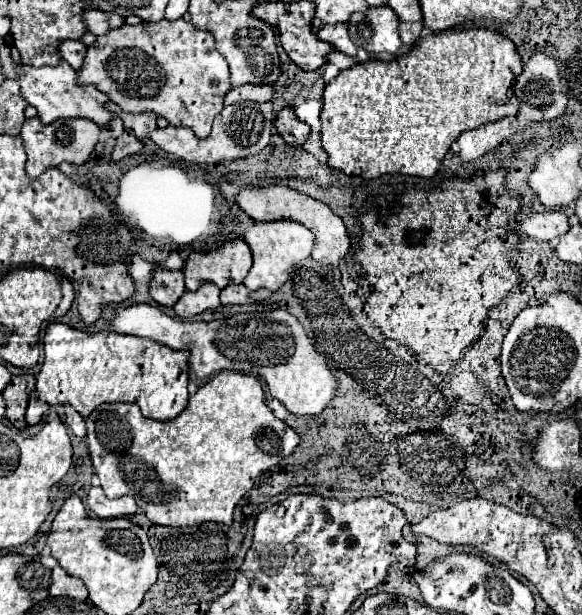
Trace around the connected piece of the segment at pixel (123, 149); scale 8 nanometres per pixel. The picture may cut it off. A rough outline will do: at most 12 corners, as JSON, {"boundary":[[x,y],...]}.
{"boundary":[[124,130],[116,138],[112,160],[120,162],[124,156],[142,148],[142,142]]}

